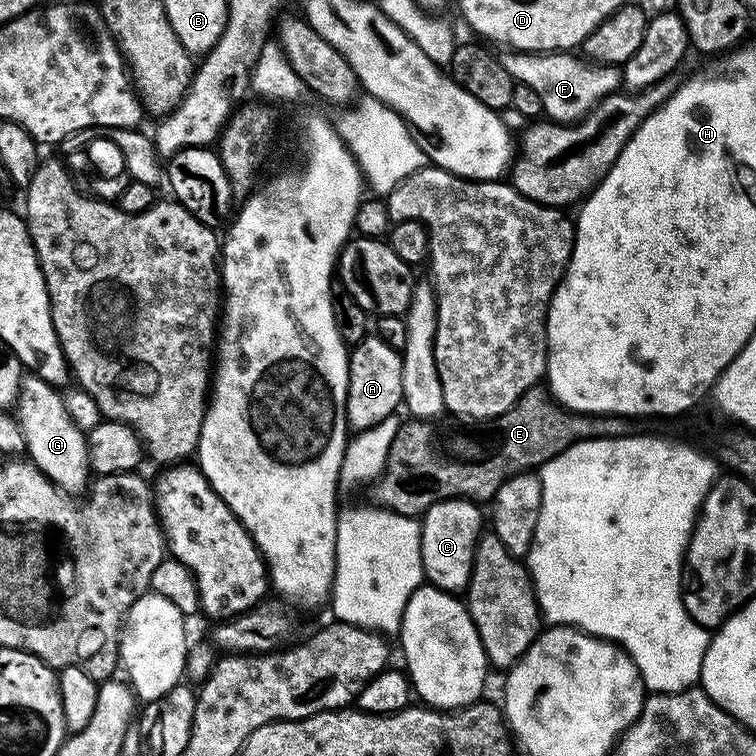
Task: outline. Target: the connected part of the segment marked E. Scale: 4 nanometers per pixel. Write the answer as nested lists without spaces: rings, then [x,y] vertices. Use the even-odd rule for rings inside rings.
[[[544,386],[527,388],[525,392],[519,393],[518,399],[520,401],[513,408],[508,408],[505,412],[503,409],[493,420],[469,423],[464,436],[456,428],[435,428],[436,424],[431,419],[405,419],[400,425],[398,443],[394,450],[388,453],[388,462],[375,481],[375,503],[399,515],[420,518],[428,508],[443,500],[464,498],[475,502],[488,502],[493,499],[499,487],[512,476],[539,469],[541,464],[553,460],[579,440],[601,436],[627,436],[630,432],[629,421],[625,417],[607,414],[591,416],[560,407]]]

